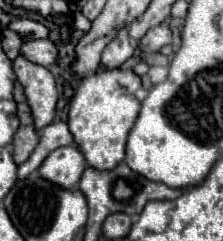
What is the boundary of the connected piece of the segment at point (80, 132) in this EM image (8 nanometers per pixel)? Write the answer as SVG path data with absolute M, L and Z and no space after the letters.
M108 69L104 73L88 75L80 81L68 111L68 129L74 143L84 153L86 165L92 169L114 169L124 161L126 137L138 117L140 103L134 99L134 91L140 89L140 77L122 69Z

